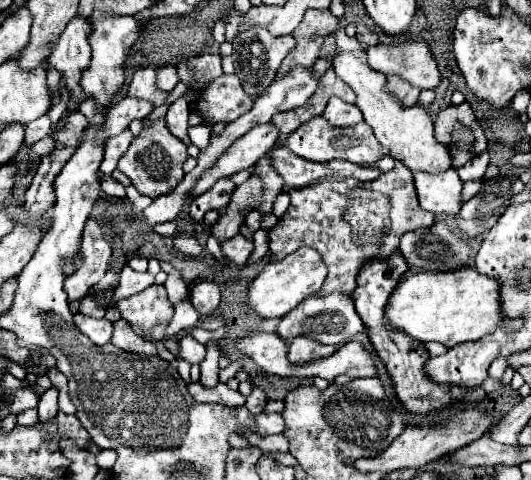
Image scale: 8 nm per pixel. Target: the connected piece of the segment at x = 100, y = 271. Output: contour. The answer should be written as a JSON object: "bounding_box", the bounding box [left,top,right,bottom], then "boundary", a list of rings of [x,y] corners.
{"bounding_box":[64,220,112,302],"boundary":[[[88,220],[84,234],[82,234],[80,250],[84,254],[84,262],[72,276],[66,278],[66,286],[64,286],[64,290],[68,294],[68,302],[82,300],[88,294],[88,290],[94,284],[98,284],[106,274],[106,266],[112,256],[112,248],[110,248],[106,230],[98,222]]]}

